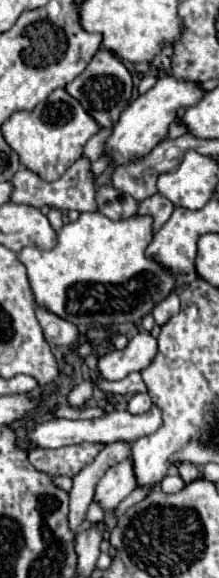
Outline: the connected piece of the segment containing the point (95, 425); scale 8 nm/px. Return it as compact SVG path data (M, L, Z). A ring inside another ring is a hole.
M152 407L148 413L144 415L130 415L128 411L120 411L120 409L114 409L110 413L104 413L102 417L96 417L96 419L86 419L86 421L70 421L70 419L54 419L54 421L48 421L48 423L42 423L38 425L36 429L32 429L28 433L28 439L38 445L38 447L66 447L66 445L78 445L78 443L102 443L102 445L108 445L108 443L114 443L114 441L136 441L138 437L144 437L144 435L150 435L154 433L158 427L162 425L162 417L160 417L160 409L158 407Z

